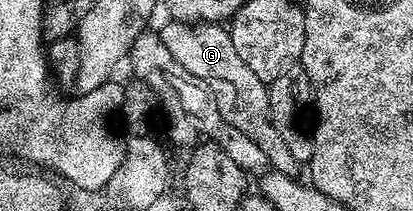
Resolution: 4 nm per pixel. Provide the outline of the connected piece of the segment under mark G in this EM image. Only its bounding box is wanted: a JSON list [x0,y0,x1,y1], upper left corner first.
[158,20,298,175]

